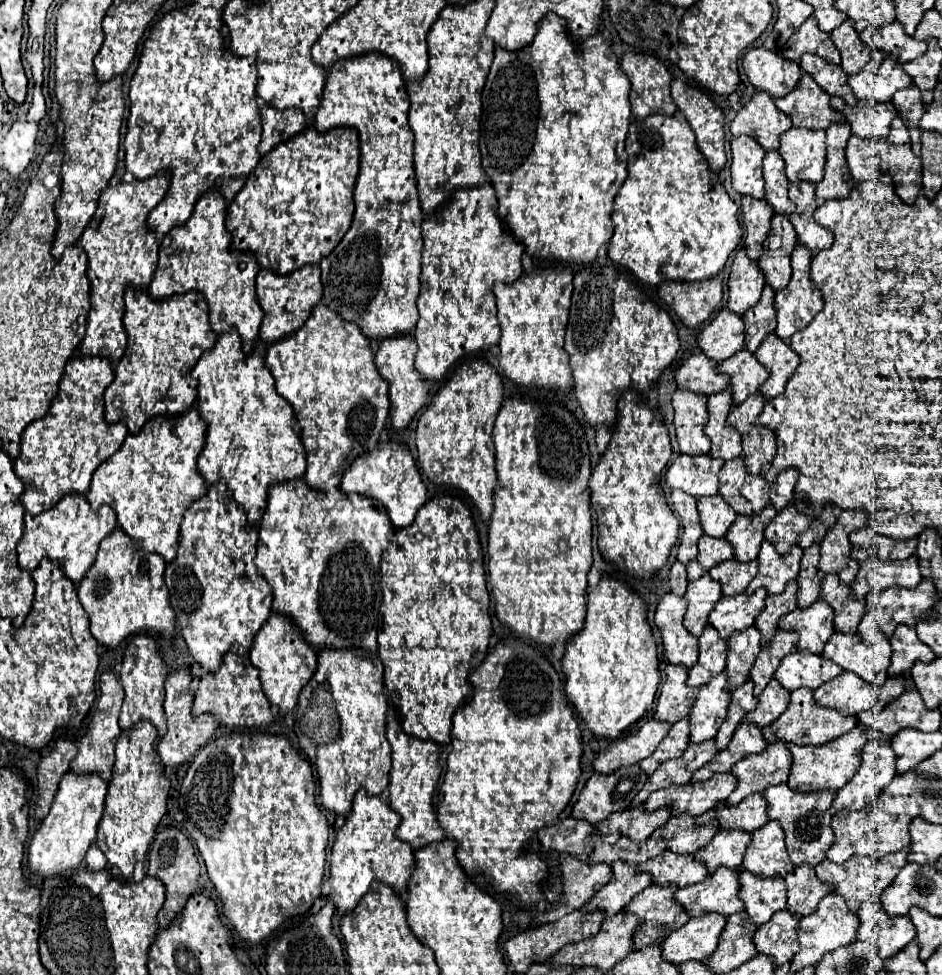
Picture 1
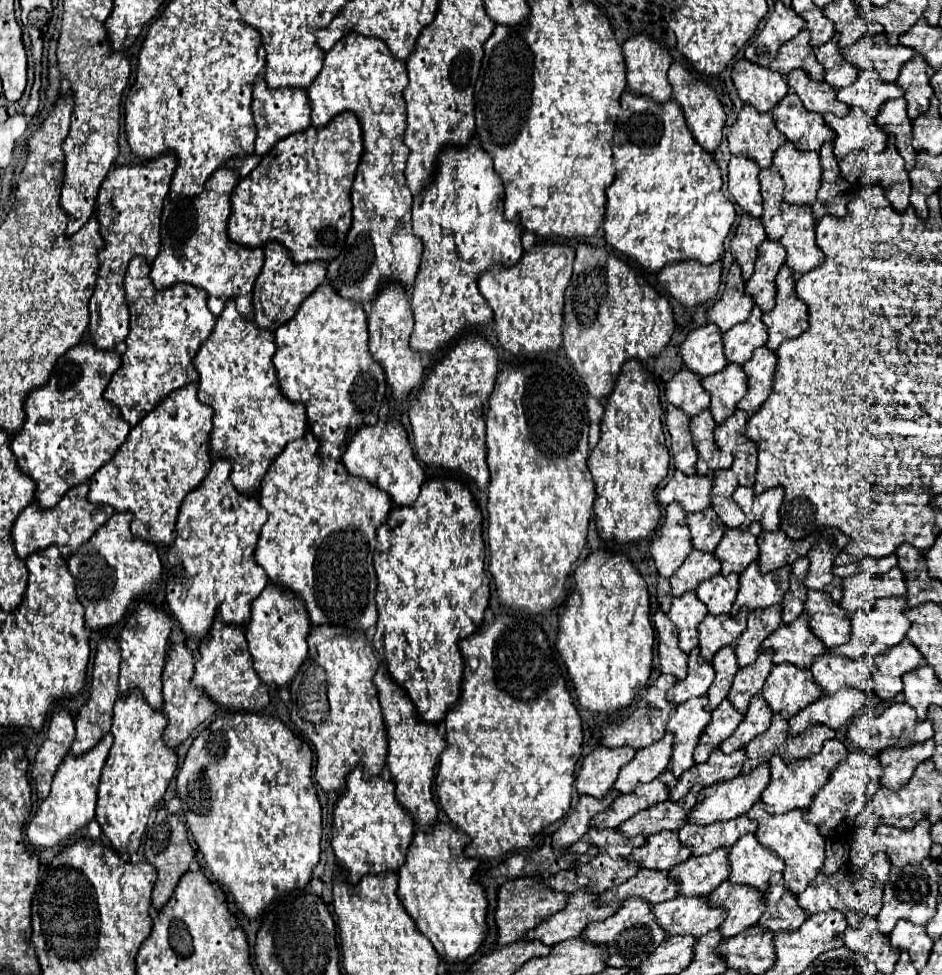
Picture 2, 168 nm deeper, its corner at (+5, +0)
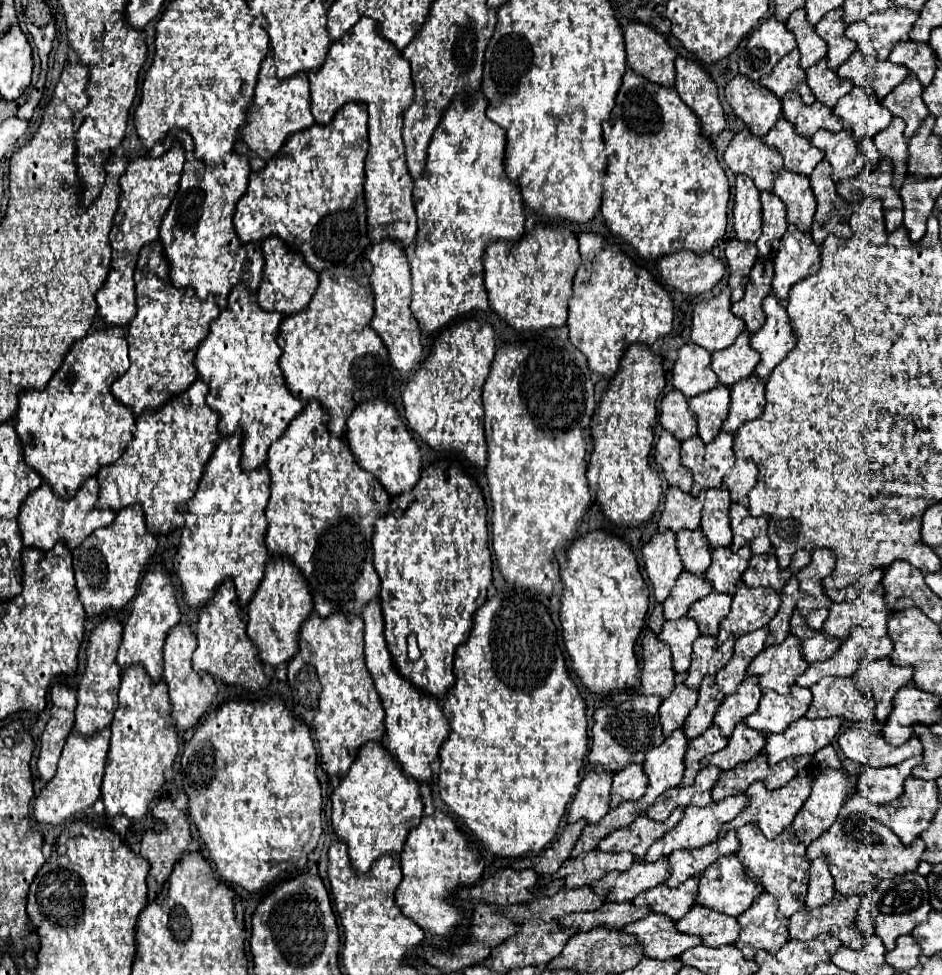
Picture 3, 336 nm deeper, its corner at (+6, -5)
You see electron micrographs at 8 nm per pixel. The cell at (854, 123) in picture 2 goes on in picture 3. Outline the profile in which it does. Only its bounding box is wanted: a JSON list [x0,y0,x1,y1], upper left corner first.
[812,129,866,181]

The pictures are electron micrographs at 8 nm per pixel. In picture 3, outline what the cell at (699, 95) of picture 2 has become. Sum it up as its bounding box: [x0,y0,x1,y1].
[676,59,726,139]

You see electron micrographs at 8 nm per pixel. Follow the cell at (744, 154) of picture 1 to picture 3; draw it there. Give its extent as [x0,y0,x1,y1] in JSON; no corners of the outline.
[734,175,760,241]

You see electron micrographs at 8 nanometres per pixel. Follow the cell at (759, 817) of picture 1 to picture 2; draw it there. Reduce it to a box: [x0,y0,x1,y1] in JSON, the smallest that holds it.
[679,814,757,856]

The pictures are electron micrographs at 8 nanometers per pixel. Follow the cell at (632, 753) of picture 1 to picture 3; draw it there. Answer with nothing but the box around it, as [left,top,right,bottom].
[568,771,612,823]

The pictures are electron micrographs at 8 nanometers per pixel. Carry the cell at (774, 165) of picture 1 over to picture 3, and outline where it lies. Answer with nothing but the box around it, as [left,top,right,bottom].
[756,191,788,259]

